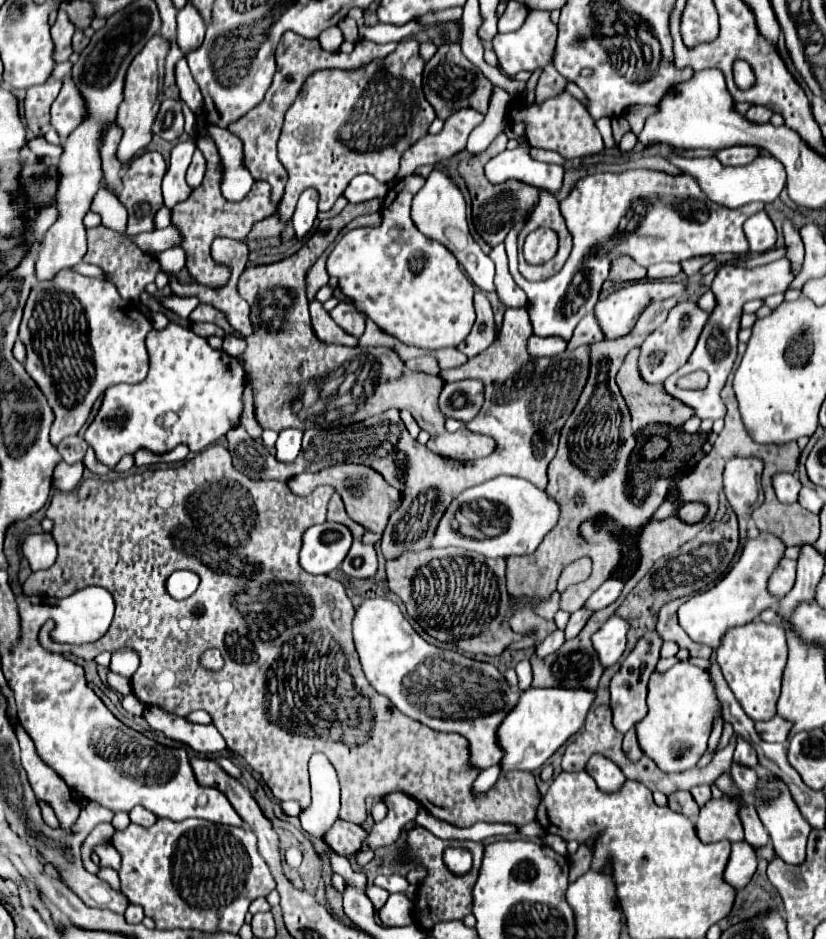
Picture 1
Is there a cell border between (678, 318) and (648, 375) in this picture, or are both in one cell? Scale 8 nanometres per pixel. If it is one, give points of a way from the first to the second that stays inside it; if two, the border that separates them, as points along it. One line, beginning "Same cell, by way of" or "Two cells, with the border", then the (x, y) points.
Same cell, by way of (663, 370), (651, 378)

